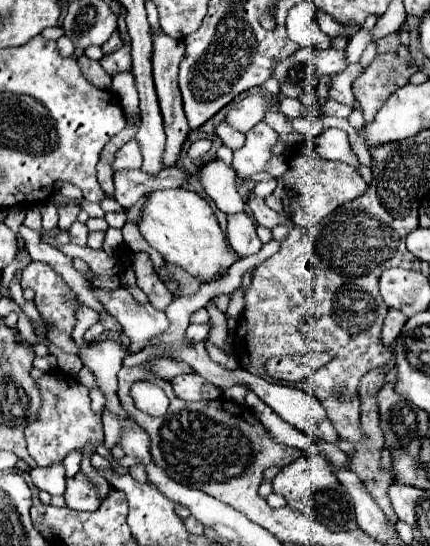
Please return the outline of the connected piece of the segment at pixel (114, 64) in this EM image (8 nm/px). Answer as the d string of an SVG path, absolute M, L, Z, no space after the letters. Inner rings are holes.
M122 45L118 51L114 51L112 55L104 55L104 59L100 59L102 69L108 75L116 75L116 73L124 73L132 69L132 59L130 59L130 45Z

